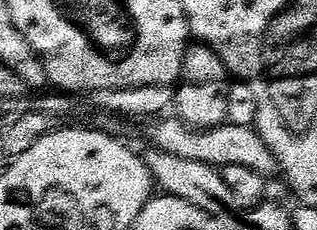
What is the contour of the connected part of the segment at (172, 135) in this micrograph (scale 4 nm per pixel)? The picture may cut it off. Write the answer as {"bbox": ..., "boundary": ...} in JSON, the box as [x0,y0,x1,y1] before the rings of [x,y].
{"bbox":[151,117,277,177],"boundary":[[[178,117],[171,118],[161,118],[161,123],[153,129],[151,146],[155,150],[165,151],[174,157],[186,157],[189,161],[202,161],[217,169],[242,165],[242,169],[254,169],[254,173],[265,177],[277,174],[276,158],[270,153],[270,149],[266,149],[266,143],[262,141],[255,126],[243,127],[225,122],[221,126],[211,127],[208,131],[194,131]]]}

